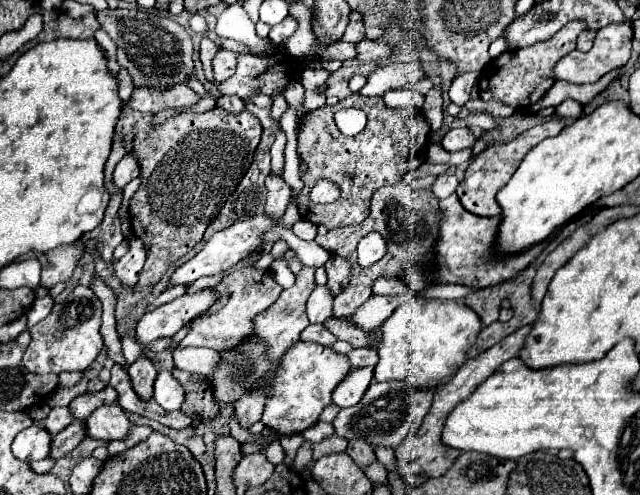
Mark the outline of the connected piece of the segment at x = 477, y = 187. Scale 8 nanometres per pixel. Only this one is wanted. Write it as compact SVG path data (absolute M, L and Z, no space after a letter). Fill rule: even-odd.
M553 118L553 120L547 120L523 134L519 134L513 142L507 142L507 144L495 144L495 146L489 146L487 150L479 152L471 164L467 166L465 170L465 178L459 182L457 186L457 196L463 204L463 208L471 214L477 214L477 216L497 216L501 212L497 200L495 200L495 194L509 182L509 178L513 176L513 172L519 168L521 160L525 158L525 154L537 146L541 140L549 138L549 136L557 136L563 128L567 126L567 120L563 118Z

